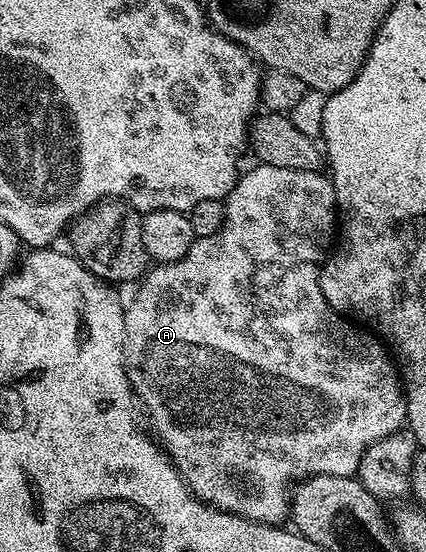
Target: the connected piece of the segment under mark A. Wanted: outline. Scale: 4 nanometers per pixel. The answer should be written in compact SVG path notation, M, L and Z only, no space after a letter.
M258 163L258 164L255 164L255 166L256 166L256 167L255 167L255 169L250 169L250 170L248 170L248 171L247 171L247 173L246 173L246 170L245 170L245 172L243 172L243 173L242 173L242 174L241 174L241 176L239 176L239 178L238 178L238 182L236 182L236 184L235 184L235 185L234 185L234 186L233 186L233 187L232 187L232 188L230 188L230 194L228 194L228 196L227 196L227 197L226 197L226 198L225 198L225 199L224 199L224 204L225 204L225 206L226 206L226 214L225 214L225 215L224 215L224 223L223 223L223 224L222 224L222 226L221 226L221 227L220 227L220 231L216 231L216 235L208 235L208 236L207 236L207 237L200 237L200 238L197 238L197 239L196 239L196 240L194 240L194 242L193 242L193 243L192 243L192 247L188 247L188 255L184 255L184 256L183 256L183 257L181 257L181 258L180 258L180 259L176 259L176 260L175 260L175 261L168 261L168 262L165 262L165 263L158 263L158 264L155 264L155 265L154 265L154 266L153 266L153 268L151 268L151 269L150 269L150 270L149 270L149 272L147 272L147 273L146 273L146 274L145 274L145 276L143 276L143 277L142 277L142 278L141 278L141 281L140 281L140 284L139 284L139 285L138 285L138 286L137 286L137 288L138 288L138 287L139 287L139 289L138 289L138 290L136 290L136 291L135 291L135 293L134 293L134 302L132 302L132 303L131 303L131 305L130 305L130 302L129 302L129 304L127 304L127 305L126 305L126 306L125 306L125 309L124 309L124 312L125 312L125 314L126 314L126 341L125 341L125 343L123 343L123 344L122 344L122 349L123 349L123 351L124 351L124 364L125 364L125 367L126 367L126 372L127 372L127 373L128 373L128 375L129 375L129 379L130 379L130 387L131 387L131 389L133 389L133 391L134 391L134 395L135 395L135 398L137 398L137 400L138 400L138 401L139 401L139 402L140 402L140 405L141 405L141 408L142 408L142 405L143 405L143 407L144 407L144 408L146 408L146 413L147 413L147 415L148 415L148 416L150 416L150 425L151 425L151 426L150 426L150 425L149 425L149 428L150 428L150 429L151 429L151 430L153 430L153 432L154 432L154 433L155 433L155 434L156 434L156 437L157 437L157 440L158 440L158 441L159 441L159 442L160 442L160 444L161 444L161 446L162 446L162 448L163 448L163 449L165 449L165 450L166 450L166 452L167 452L167 454L168 454L168 456L169 456L169 458L170 458L170 460L171 460L171 461L173 461L173 463L174 463L174 465L175 465L175 466L176 466L176 468L178 468L178 474L179 474L179 475L181 475L181 477L182 477L182 479L183 479L183 481L185 481L185 482L186 482L186 486L188 486L188 487L189 487L189 488L190 488L190 491L191 491L191 493L193 493L193 494L194 494L194 496L196 496L196 497L198 497L198 498L199 498L199 499L200 499L200 500L202 500L202 501L204 501L204 502L206 502L206 504L207 504L207 505L212 505L212 506L214 506L214 508L215 508L215 509L223 509L223 511L224 511L224 512L226 512L226 513L235 513L235 514L236 514L236 515L240 515L240 516L241 516L241 517L246 517L246 518L247 518L247 519L248 519L248 520L250 520L250 521L259 521L259 522L260 522L260 523L264 523L264 524L265 524L265 525L276 525L276 526L281 526L281 525L282 525L282 524L283 524L283 522L285 522L285 521L286 521L286 520L287 520L287 517L288 517L288 494L289 494L289 493L290 493L290 492L291 492L291 489L292 489L292 486L293 486L293 485L294 485L294 484L295 484L295 483L297 483L297 482L299 482L299 481L301 481L301 480L303 480L303 479L305 479L305 478L308 478L308 477L315 477L315 475L316 475L316 474L318 474L318 473L319 473L319 474L320 474L320 475L336 475L336 476L337 476L337 477L354 477L354 476L355 476L355 474L357 474L357 471L358 471L358 464L359 464L359 463L360 463L360 459L361 459L361 458L362 458L362 456L363 456L363 455L364 455L364 451L365 451L365 450L366 450L366 449L367 449L367 447L369 447L369 446L370 446L370 445L371 445L371 444L372 444L372 443L376 443L376 442L377 442L377 441L379 441L379 440L380 440L380 439L384 439L384 438L385 438L385 437L387 437L387 436L388 436L388 435L392 435L392 434L393 434L393 433L396 433L396 432L399 432L399 430L401 430L401 429L402 429L402 428L403 428L403 426L405 426L405 425L406 425L406 424L407 424L407 419L406 419L406 398L405 398L405 396L404 396L404 389L403 389L403 386L402 386L402 385L401 385L401 384L400 384L400 373L399 373L399 370L398 370L398 369L397 369L397 368L396 368L396 365L395 365L395 362L394 362L394 361L393 361L393 360L392 360L392 357L391 357L391 354L390 354L390 353L389 353L389 352L387 352L387 353L388 353L388 354L386 354L386 353L385 353L385 351L384 351L384 350L382 350L382 345L383 345L383 342L382 342L382 341L381 341L381 340L379 340L379 338L378 338L378 337L377 337L377 336L375 336L375 334L374 334L374 333L373 333L373 332L370 332L370 333L371 333L371 334L370 334L370 333L365 333L365 331L364 331L364 330L362 330L362 329L361 329L361 327L362 327L362 328L363 328L363 326L362 326L362 325L361 325L361 324L358 324L358 323L355 323L355 322L354 322L354 321L353 321L353 320L350 320L350 321L351 321L351 322L350 322L350 321L345 321L345 319L344 319L344 318L342 318L342 317L345 317L345 316L343 316L343 314L342 314L342 313L341 313L341 312L339 312L339 310L336 310L336 309L333 309L333 307L332 307L332 306L330 306L330 305L329 305L329 304L328 304L328 302L326 302L326 300L325 300L325 299L324 299L324 291L320 291L320 283L319 283L319 282L318 282L318 275L319 275L319 272L320 272L320 266L321 266L321 265L322 265L322 264L323 264L323 261L324 261L324 256L323 256L323 257L322 257L322 248L324 248L324 247L325 247L325 245L326 245L326 244L328 244L328 243L329 243L329 241L330 241L330 244L331 244L331 241L332 241L332 238L333 238L333 237L334 237L334 236L335 236L335 233L336 233L336 202L335 202L335 199L334 199L334 183L333 183L333 181L331 181L331 180L330 180L330 178L329 178L329 176L327 176L327 174L326 174L326 173L325 173L325 172L322 172L322 171L319 171L319 172L317 172L317 173L313 173L313 172L312 172L312 171L296 171L296 170L295 170L295 169L289 169L289 168L288 168L288 167L272 167L272 166L271 166L271 165L263 165L263 164L261 164L261 163Z

